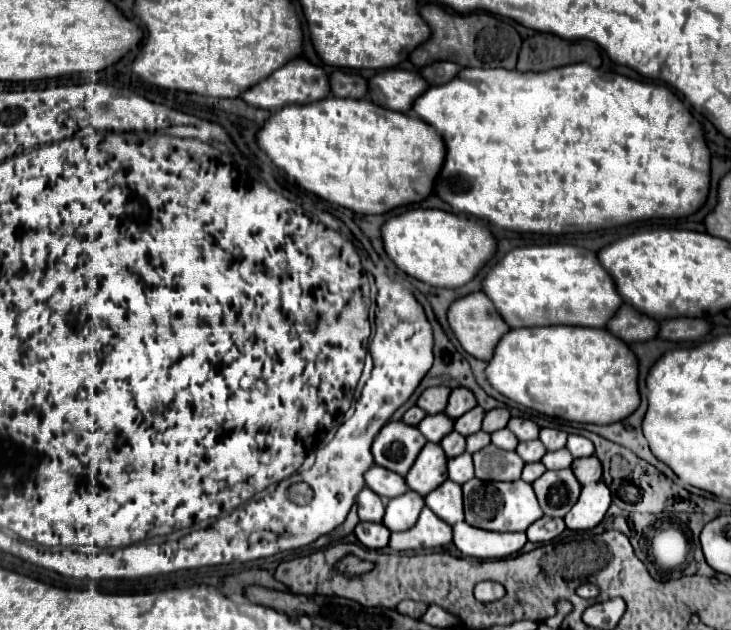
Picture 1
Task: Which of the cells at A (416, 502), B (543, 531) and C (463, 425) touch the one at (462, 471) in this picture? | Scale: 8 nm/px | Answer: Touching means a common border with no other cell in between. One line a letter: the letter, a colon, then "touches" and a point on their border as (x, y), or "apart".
A: apart
B: apart
C: apart

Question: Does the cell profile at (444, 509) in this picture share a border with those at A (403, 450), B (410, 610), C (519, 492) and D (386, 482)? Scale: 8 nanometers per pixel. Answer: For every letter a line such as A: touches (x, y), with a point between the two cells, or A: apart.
A: apart
B: apart
C: touches (462, 502)
D: apart

